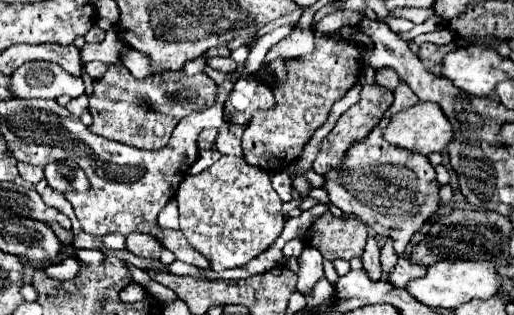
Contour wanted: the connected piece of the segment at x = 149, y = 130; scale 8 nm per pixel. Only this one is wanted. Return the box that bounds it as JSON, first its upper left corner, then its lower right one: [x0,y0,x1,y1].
[89,64,219,150]

